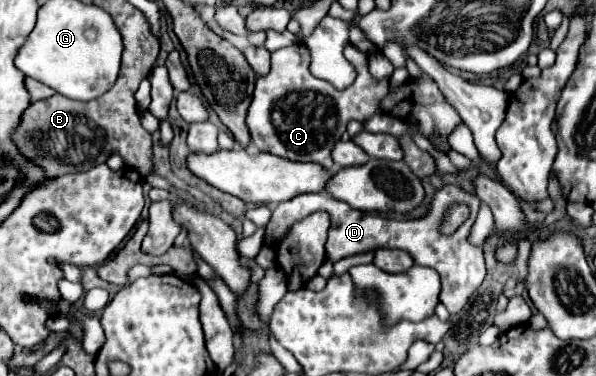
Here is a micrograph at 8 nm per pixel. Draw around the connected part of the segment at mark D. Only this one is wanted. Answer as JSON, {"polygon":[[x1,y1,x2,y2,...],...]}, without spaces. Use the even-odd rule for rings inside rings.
{"polygon":[[445,185,433,199,431,211,421,217,421,219,409,219,409,221,397,221,397,219,383,219,379,215,369,215,359,209,351,209,347,203,327,195,327,193,305,193,297,195,295,199,283,201,277,205,273,211,271,221,267,223,267,239,279,241,285,233,287,227,291,227,293,221,300,221,307,215,315,211,327,211,331,217,331,229,329,229,329,241,327,241,327,257,329,261,339,261,357,253,367,253,367,251,377,251,377,249,403,249,409,251,411,257,415,259,417,265,427,265,439,271,443,291,441,291,441,303,447,307,451,315,459,313,467,299,473,295,473,291,481,285,485,277,485,259,483,259,483,249,477,245,469,243,469,233,475,223,477,211,479,211,479,199,473,193,465,193,463,189,455,185],[455,203,465,203,469,207,469,217,465,223,451,235,441,233,441,223,445,219,445,213,455,205]]}

